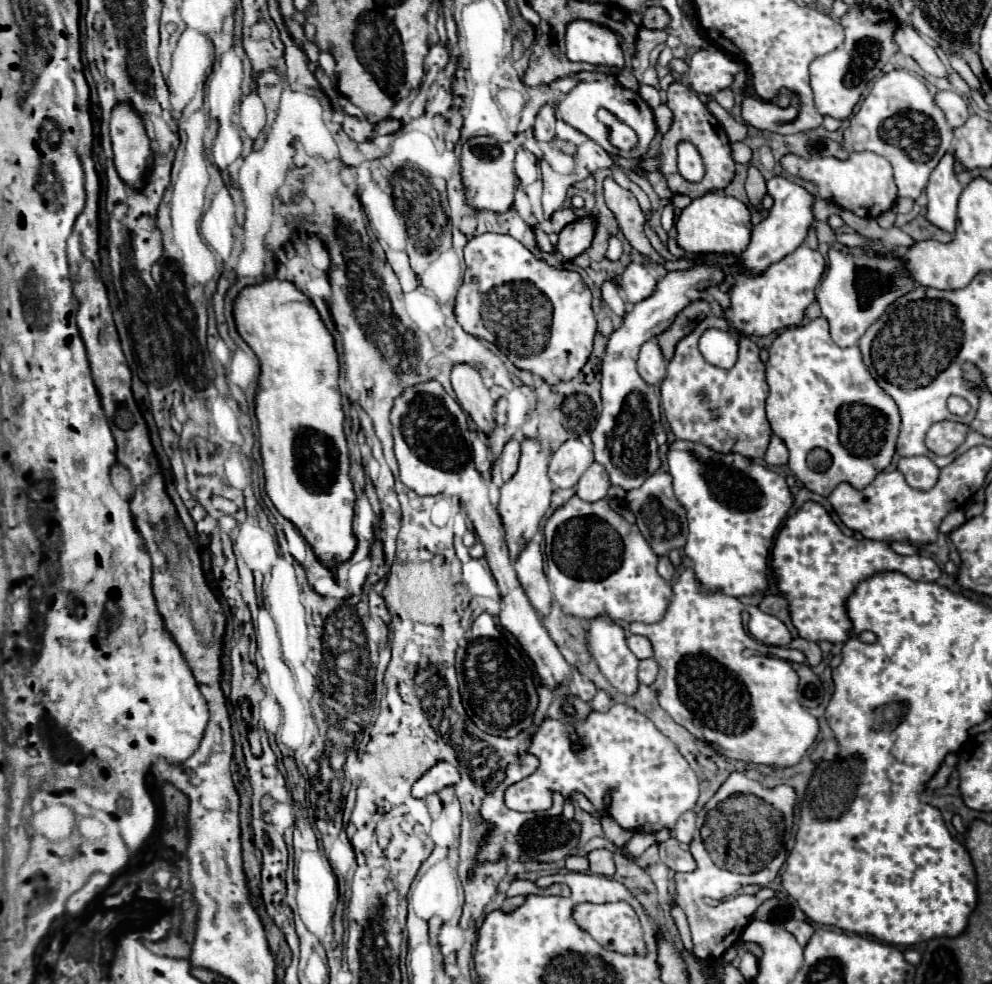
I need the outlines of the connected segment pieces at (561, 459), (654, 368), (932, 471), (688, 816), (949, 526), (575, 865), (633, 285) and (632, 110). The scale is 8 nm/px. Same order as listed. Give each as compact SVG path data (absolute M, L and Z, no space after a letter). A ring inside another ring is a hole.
M590 437L590 446L582 444L578 438L570 438L566 440L552 456L550 456L550 464L548 464L548 476L550 480L558 486L558 488L574 488L580 480L580 476L586 472L586 468L594 462L593 444Z
M648 340L638 358L638 372L646 384L658 384L666 374L666 360L656 340Z
M910 456L898 460L898 470L904 474L906 482L918 490L930 490L940 474L940 468L926 456Z
M686 812L680 816L678 824L676 824L676 838L680 842L690 842L692 840L692 834L694 834L694 828L696 828L696 814L694 812Z
M954 510L954 512L950 512L950 514L942 520L942 524L940 524L940 532L942 532L942 534L950 534L950 532L956 530L958 526L962 526L964 522L966 522L966 518L964 518L962 510Z
M568 856L566 868L574 870L574 872L588 872L588 860L586 860L586 856Z
M630 264L622 272L622 290L626 294L626 300L636 304L654 294L656 280L650 276L650 272L642 264Z
M608 74L604 80L596 80L596 82L578 82L568 94L562 96L562 100L558 102L556 112L558 112L558 118L562 118L562 120L568 122L572 128L576 128L576 130L580 130L582 134L586 134L590 140L594 140L596 144L600 144L606 152L616 154L616 156L620 154L622 158L640 158L640 156L644 156L644 154L648 152L648 146L650 146L650 142L652 142L656 130L658 130L658 128L656 128L656 120L654 120L652 108L638 96L638 92L628 90L628 88L622 88L622 86L618 84L618 80L616 80L614 74ZM600 108L606 108L608 112L612 112L620 122L628 124L628 126L638 134L638 144L636 144L636 148L624 152L624 150L618 150L618 148L614 148L614 146L610 144L606 126L596 118L596 112L598 112Z

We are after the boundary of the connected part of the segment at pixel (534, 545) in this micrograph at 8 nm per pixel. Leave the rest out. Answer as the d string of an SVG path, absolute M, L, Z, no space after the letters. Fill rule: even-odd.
M536 540L526 542L518 558L514 560L514 568L532 606L538 610L538 614L546 616L550 612L552 592L542 570L542 554L540 554L540 546Z

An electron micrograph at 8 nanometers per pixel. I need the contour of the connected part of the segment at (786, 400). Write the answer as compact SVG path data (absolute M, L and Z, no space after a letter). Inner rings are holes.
M820 316L810 320L806 326L794 326L780 332L768 352L770 360L766 362L766 382L770 386L770 394L766 398L766 414L772 432L780 436L790 450L788 468L796 474L802 486L820 496L828 496L840 482L848 482L858 490L866 488L874 476L892 462L900 432L900 414L894 400L868 372L860 348L840 348L834 344L828 332L828 320ZM814 448L824 448L830 452L832 464L828 470L814 472L806 466L806 456Z

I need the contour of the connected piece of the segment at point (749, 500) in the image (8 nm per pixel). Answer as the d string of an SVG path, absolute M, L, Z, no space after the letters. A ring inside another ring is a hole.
M674 440L668 450L668 472L672 476L676 500L686 508L688 540L684 546L686 556L694 562L694 574L704 590L720 590L726 596L748 596L762 592L768 586L766 562L774 536L792 508L792 494L782 474L754 464L740 454L720 454L704 444L688 440Z

